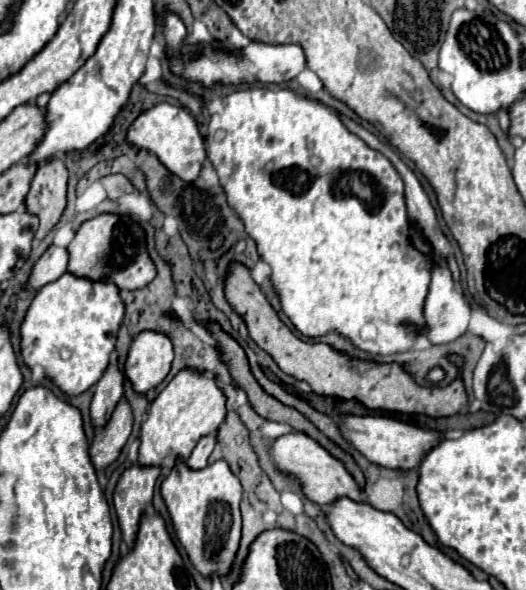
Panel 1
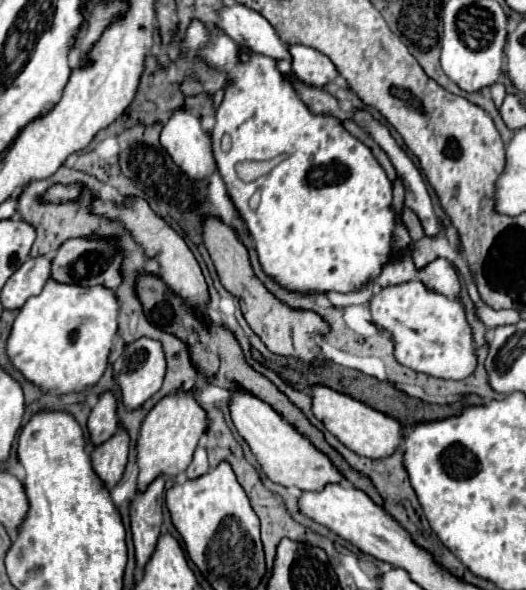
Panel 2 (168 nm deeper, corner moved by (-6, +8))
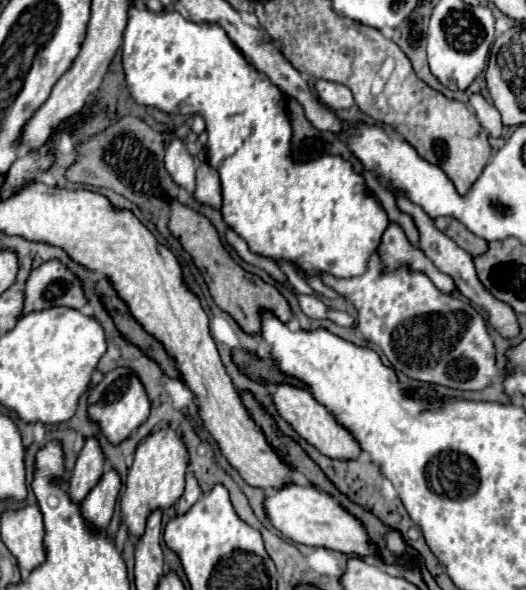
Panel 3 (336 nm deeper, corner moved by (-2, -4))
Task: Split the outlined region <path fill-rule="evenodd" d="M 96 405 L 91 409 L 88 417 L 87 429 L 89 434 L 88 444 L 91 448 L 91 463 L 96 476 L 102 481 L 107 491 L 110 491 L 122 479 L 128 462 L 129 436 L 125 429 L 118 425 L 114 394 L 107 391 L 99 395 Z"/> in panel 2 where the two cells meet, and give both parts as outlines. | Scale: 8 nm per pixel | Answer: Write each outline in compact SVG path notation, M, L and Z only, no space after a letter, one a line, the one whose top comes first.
M107 391L99 396L88 417L87 429L90 435L87 442L90 448L100 446L109 440L120 426L116 416L117 401L114 394Z
M121 426L109 440L91 448L92 468L107 491L112 490L122 479L128 462L128 451L129 436Z

